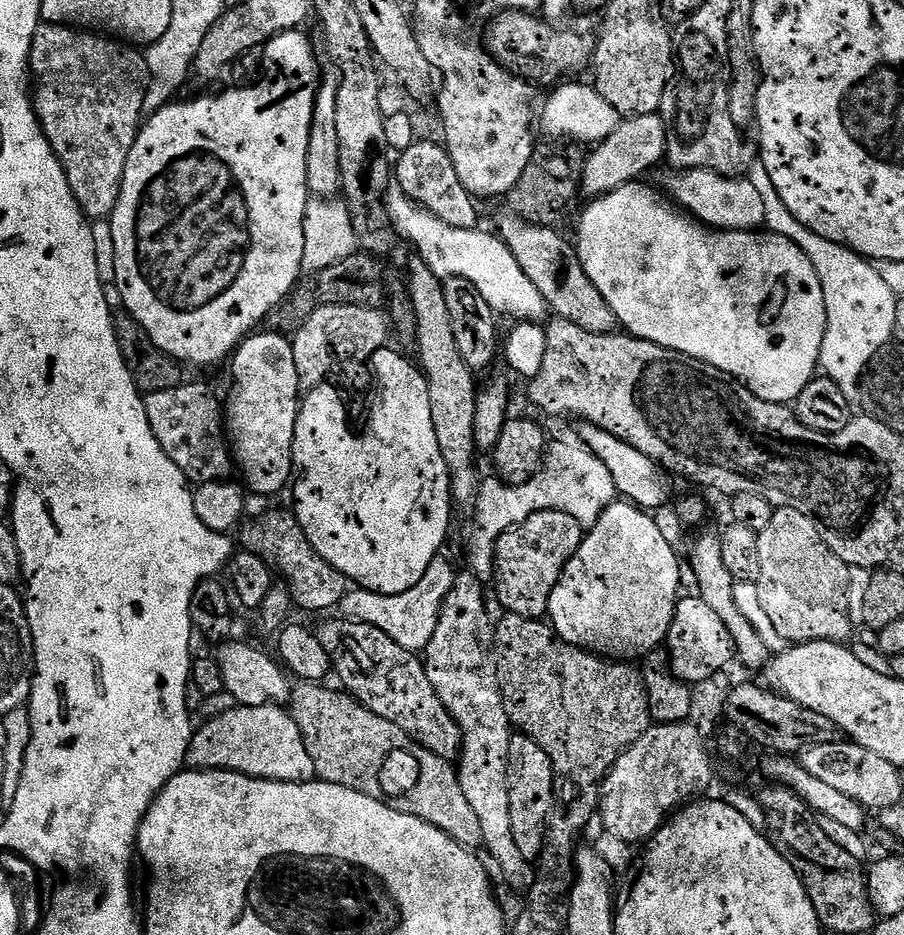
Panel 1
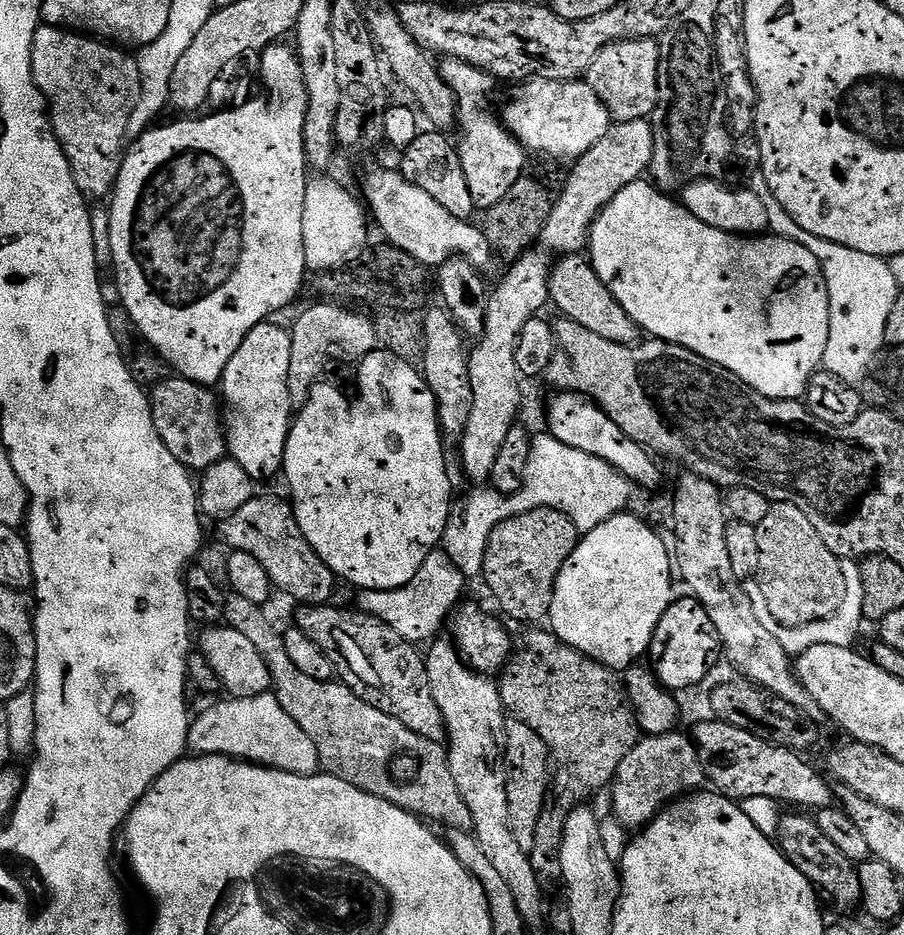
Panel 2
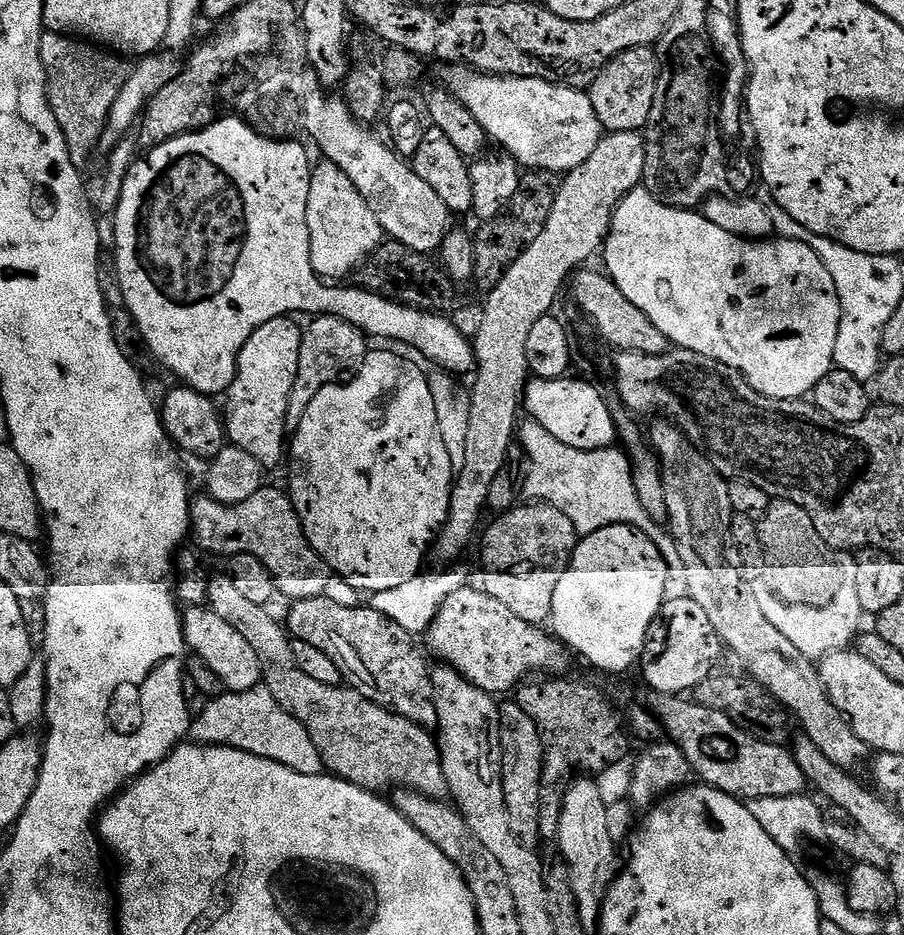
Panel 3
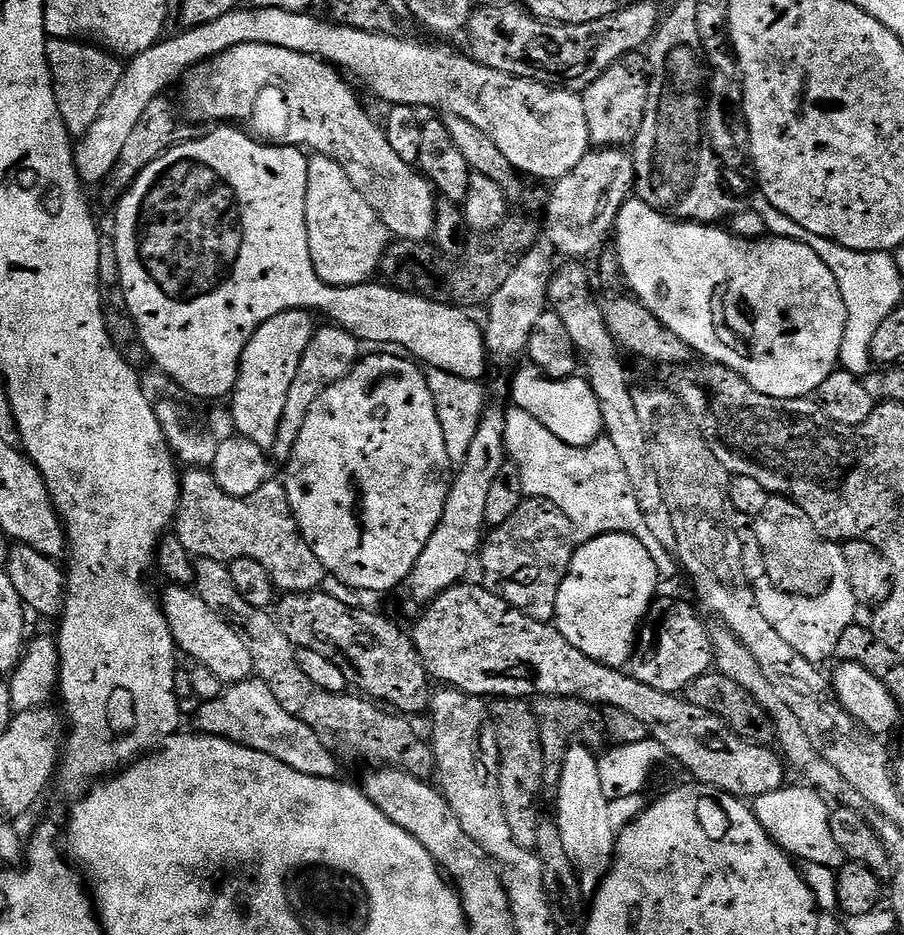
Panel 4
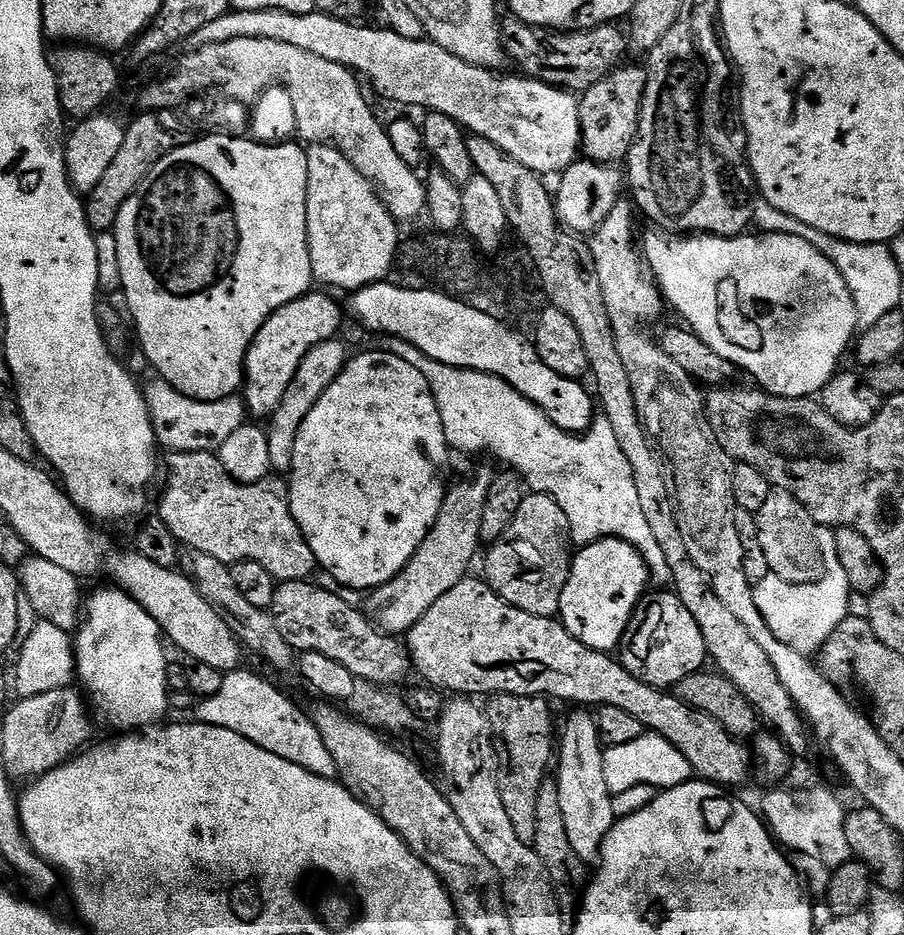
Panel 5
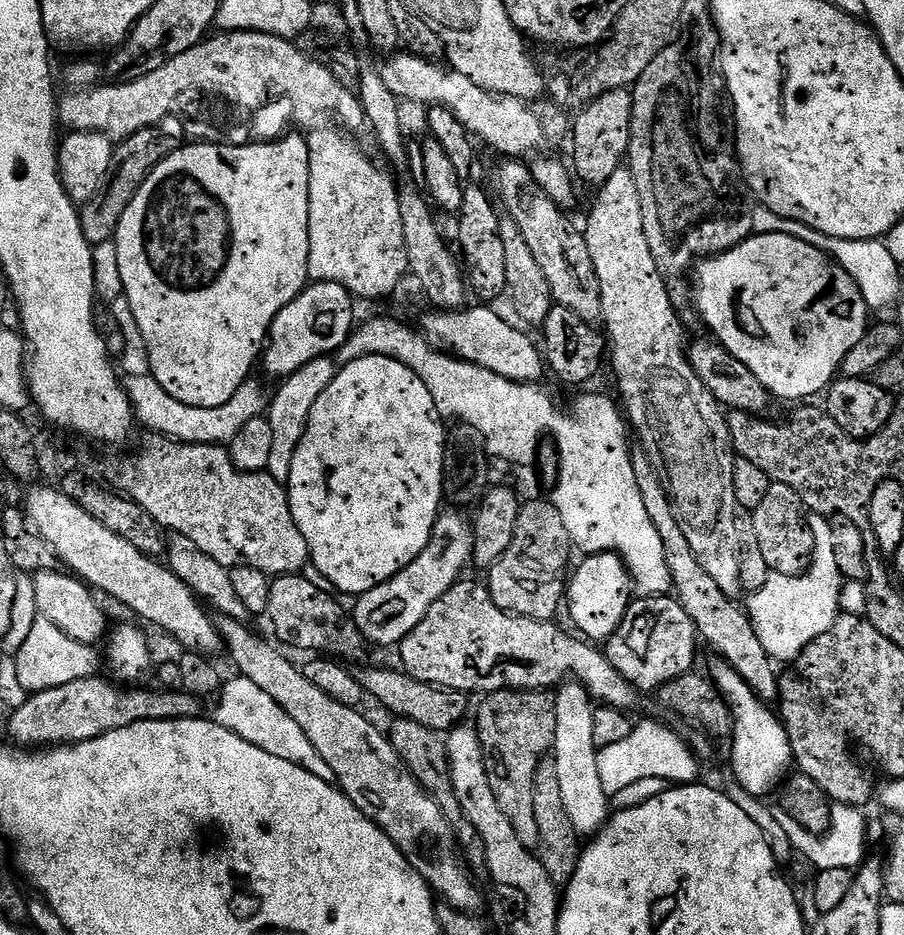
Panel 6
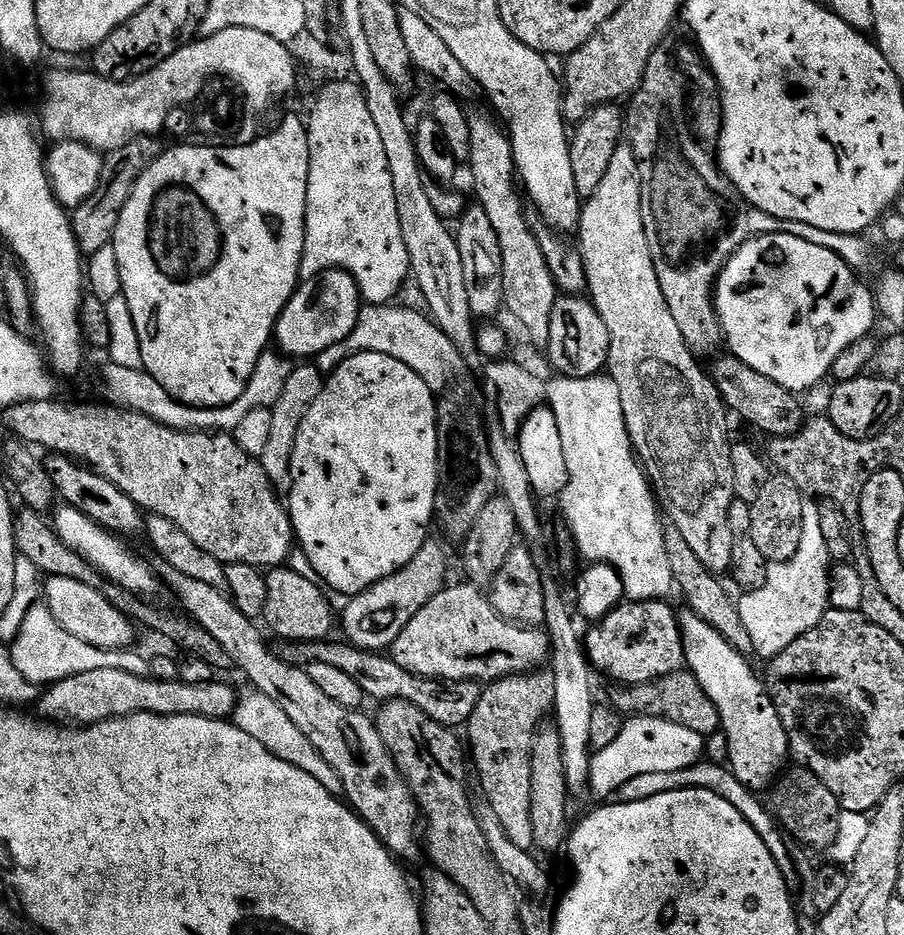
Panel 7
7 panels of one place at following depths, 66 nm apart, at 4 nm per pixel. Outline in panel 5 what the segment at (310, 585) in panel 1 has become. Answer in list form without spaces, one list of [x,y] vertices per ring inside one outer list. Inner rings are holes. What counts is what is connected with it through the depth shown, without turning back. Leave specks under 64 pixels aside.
[[[173,452],[167,458],[169,459],[168,477],[164,480],[164,493],[160,496],[160,512],[158,512],[158,516],[159,519],[166,522],[166,526],[170,526],[174,538],[180,541],[184,548],[202,550],[202,554],[211,554],[213,558],[218,558],[218,562],[229,566],[242,562],[243,560],[258,562],[258,566],[266,566],[266,570],[270,570],[270,574],[278,582],[285,580],[308,580],[317,571],[318,565],[314,558],[314,550],[310,550],[310,546],[306,542],[306,538],[302,534],[298,522],[294,522],[294,518],[292,517],[290,502],[288,501],[288,486],[283,479],[269,478],[257,484],[239,484],[237,480],[230,478],[230,474],[226,474],[219,455],[211,452]]]

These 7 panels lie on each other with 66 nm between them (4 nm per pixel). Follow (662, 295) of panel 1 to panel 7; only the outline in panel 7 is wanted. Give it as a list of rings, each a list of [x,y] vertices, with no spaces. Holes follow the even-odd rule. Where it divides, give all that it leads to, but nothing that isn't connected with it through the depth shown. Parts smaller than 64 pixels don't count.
[[[794,234],[752,236],[720,271],[714,289],[727,351],[758,370],[758,374],[778,382],[787,392],[801,394],[814,387],[831,373],[838,354],[869,335],[872,323],[878,320],[873,289],[868,289],[856,276],[859,275],[834,250],[814,246],[806,238],[794,238]]]

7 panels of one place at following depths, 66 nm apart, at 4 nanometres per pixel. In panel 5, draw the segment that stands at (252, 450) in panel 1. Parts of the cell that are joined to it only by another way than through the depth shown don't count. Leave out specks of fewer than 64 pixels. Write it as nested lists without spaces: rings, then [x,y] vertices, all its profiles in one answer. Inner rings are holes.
[[[309,291],[307,296],[300,296],[294,302],[282,306],[258,330],[254,342],[248,347],[248,357],[244,360],[246,383],[242,388],[242,399],[248,405],[253,417],[271,418],[282,402],[282,394],[294,382],[302,358],[310,354],[316,346],[327,340],[337,339],[340,327],[346,320],[346,312],[332,296],[324,292]]]

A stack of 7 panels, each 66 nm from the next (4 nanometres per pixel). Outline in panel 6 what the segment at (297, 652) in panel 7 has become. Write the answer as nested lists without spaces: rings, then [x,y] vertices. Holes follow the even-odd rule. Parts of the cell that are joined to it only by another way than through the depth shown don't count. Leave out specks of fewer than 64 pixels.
[[[359,668],[355,669],[356,677],[365,693],[372,696],[384,708],[393,712],[393,717],[413,720],[418,726],[447,734],[453,728],[465,723],[464,715],[468,712],[469,697],[453,688],[439,688],[437,684],[418,682],[407,672],[392,668]]]

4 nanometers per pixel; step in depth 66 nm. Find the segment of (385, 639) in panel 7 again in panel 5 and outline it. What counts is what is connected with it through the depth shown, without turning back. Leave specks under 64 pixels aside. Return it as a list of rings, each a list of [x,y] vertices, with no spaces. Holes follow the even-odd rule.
[[[480,468],[465,484],[456,484],[453,488],[451,485],[445,491],[444,501],[438,510],[436,525],[426,534],[426,538],[422,542],[422,546],[418,546],[414,558],[410,558],[408,565],[393,580],[375,589],[367,597],[366,615],[380,631],[387,632],[389,636],[403,637],[420,621],[422,614],[426,614],[426,610],[430,610],[430,606],[434,606],[434,602],[438,602],[438,598],[442,598],[442,594],[454,590],[454,586],[458,586],[458,582],[462,582],[469,575],[468,567],[471,566],[476,551],[482,548],[480,538],[482,510],[486,510],[486,494],[490,490],[493,479],[494,472],[488,468]]]

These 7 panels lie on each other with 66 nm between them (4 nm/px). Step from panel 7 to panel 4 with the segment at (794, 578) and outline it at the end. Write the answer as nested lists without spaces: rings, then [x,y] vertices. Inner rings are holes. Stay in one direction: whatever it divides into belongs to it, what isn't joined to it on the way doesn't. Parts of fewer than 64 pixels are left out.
[[[837,569],[830,586],[818,596],[794,595],[774,587],[769,576],[763,576],[753,583],[755,600],[766,622],[774,626],[798,654],[815,664],[823,664],[836,653],[838,642],[848,628],[853,627],[856,611],[860,607],[854,588],[850,585],[850,576],[845,569]]]

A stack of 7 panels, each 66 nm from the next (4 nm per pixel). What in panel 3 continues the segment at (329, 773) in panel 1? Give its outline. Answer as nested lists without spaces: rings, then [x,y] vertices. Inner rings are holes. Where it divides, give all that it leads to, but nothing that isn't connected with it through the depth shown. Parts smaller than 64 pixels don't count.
[[[226,574],[213,575],[209,579],[207,607],[218,614],[218,618],[230,622],[230,626],[250,642],[262,665],[263,687],[274,694],[274,702],[278,702],[286,714],[298,718],[298,722],[306,726],[314,746],[318,746],[325,769],[331,775],[377,794],[407,790],[438,801],[448,796],[440,746],[429,729],[418,728],[412,720],[378,707],[350,687],[322,686],[322,682],[308,677],[298,667],[298,662],[294,662],[292,640],[285,625],[281,621],[279,624],[268,613],[267,607],[247,600]]]

